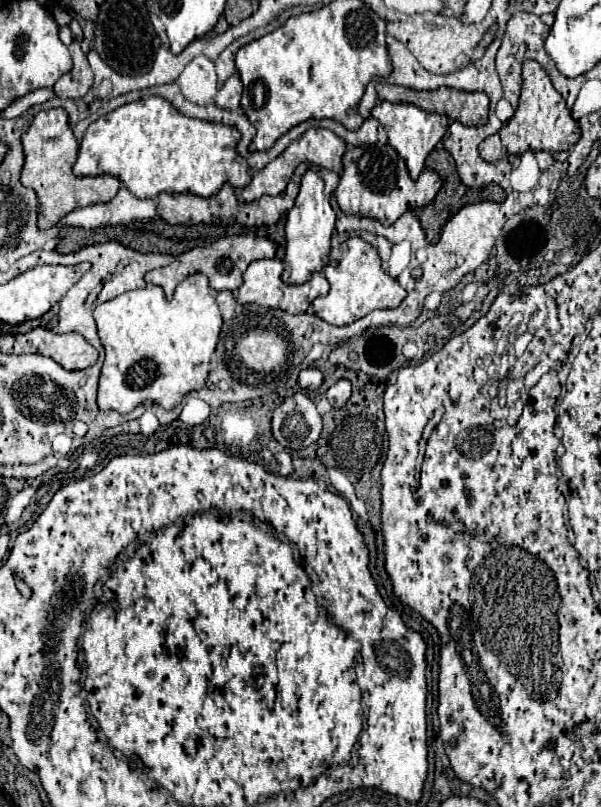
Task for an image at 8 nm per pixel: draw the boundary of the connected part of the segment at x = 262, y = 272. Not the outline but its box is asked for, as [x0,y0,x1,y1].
[237,259,329,313]

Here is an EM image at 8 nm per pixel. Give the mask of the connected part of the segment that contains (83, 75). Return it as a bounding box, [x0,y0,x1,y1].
[55,41,93,99]

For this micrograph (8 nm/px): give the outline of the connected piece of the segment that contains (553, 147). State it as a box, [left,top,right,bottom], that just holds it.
[487,61,581,161]

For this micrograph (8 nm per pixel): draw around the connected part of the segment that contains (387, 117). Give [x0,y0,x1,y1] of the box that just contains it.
[371,101,449,179]

